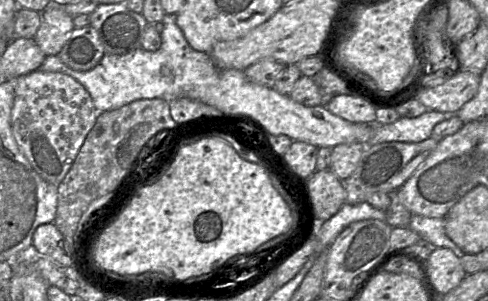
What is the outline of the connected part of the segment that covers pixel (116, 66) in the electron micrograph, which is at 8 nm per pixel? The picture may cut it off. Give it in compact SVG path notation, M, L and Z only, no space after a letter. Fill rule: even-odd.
M174 19L161 32L162 45L157 51L139 48L122 55L105 54L98 65L88 71L76 71L66 66L59 55L46 56L39 70L71 76L89 92L97 112L118 109L141 99L184 97L193 87L210 86L218 82L219 69L210 55L193 49Z

